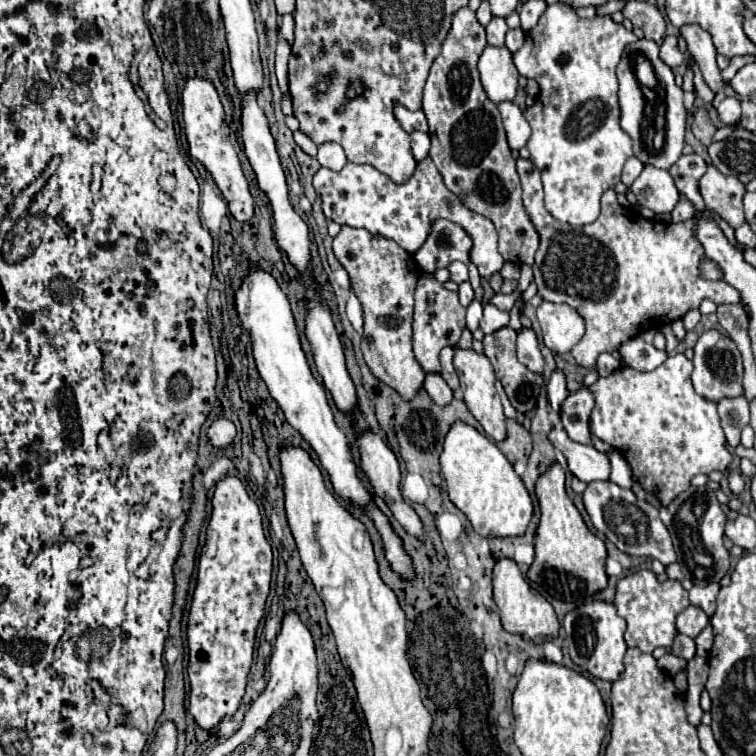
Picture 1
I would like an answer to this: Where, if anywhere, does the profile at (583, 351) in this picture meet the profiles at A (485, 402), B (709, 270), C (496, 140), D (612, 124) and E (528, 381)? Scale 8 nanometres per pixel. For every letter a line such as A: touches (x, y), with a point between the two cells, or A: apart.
A: apart
B: touches (704, 276)
C: touches (527, 211)
D: touches (544, 200)
E: apart

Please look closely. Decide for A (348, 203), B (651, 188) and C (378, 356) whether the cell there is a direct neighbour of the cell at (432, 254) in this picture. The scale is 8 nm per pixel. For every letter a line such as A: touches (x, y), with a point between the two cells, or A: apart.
A: touches (464, 231)
B: apart
C: touches (416, 264)

